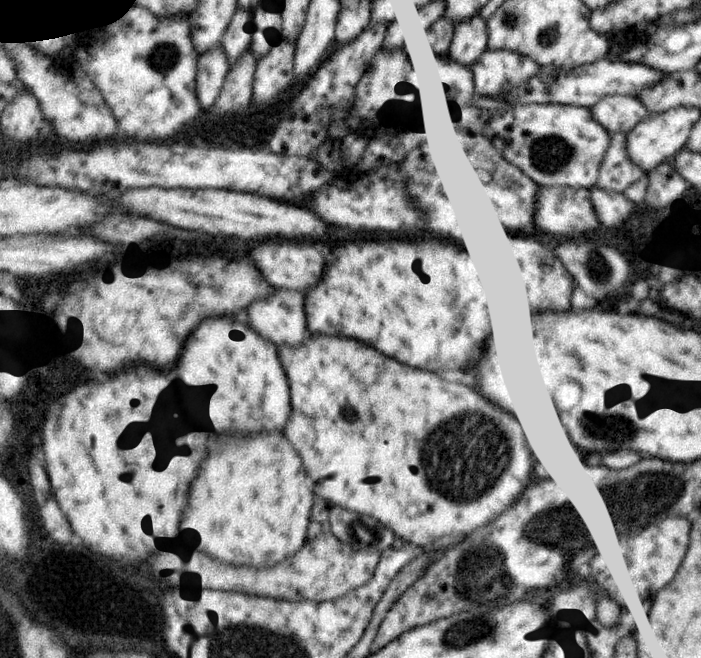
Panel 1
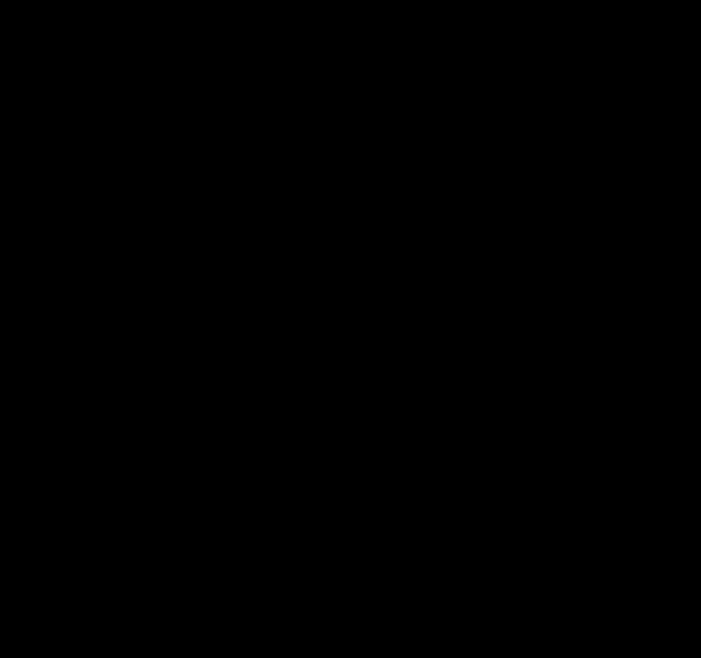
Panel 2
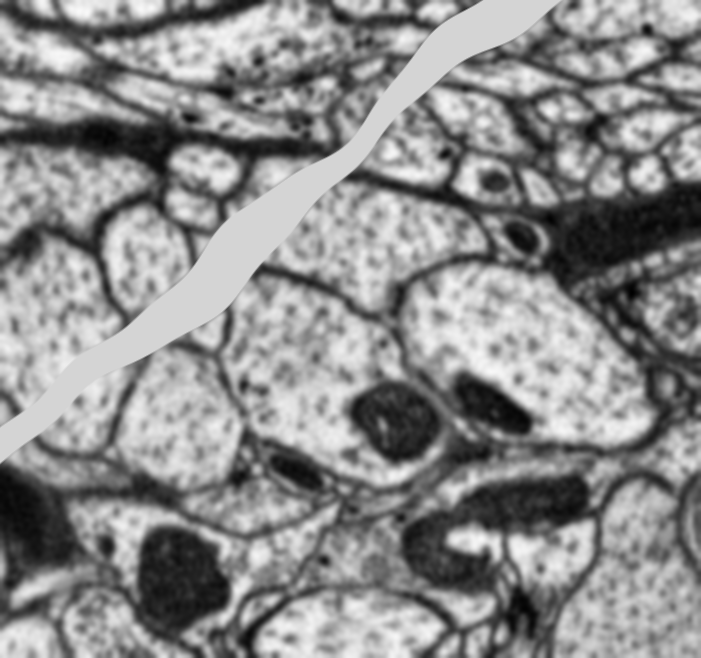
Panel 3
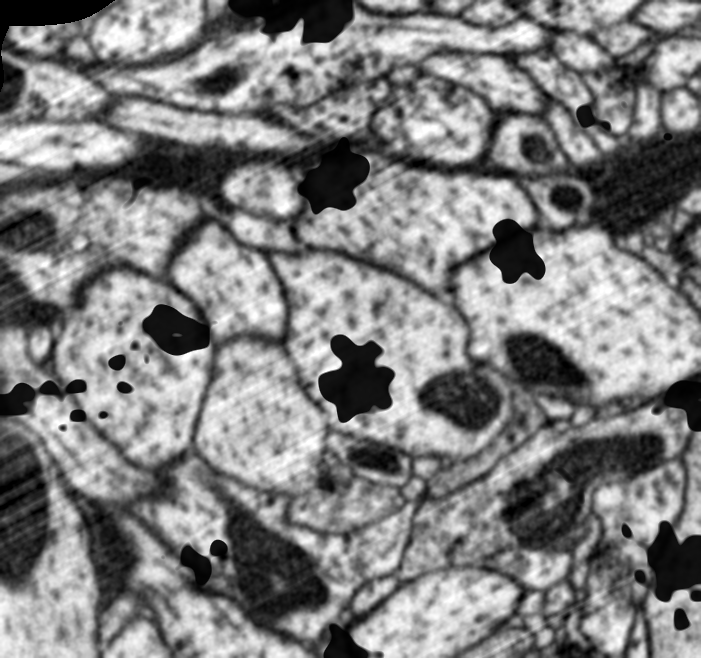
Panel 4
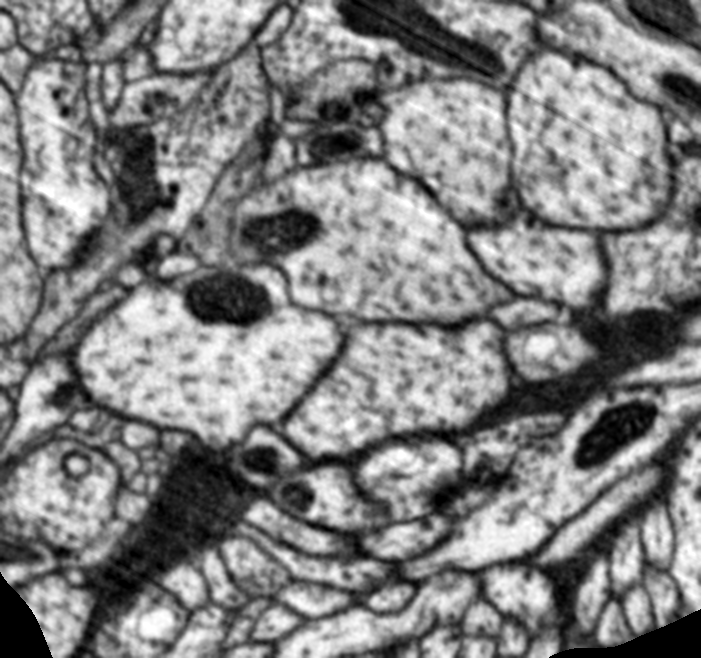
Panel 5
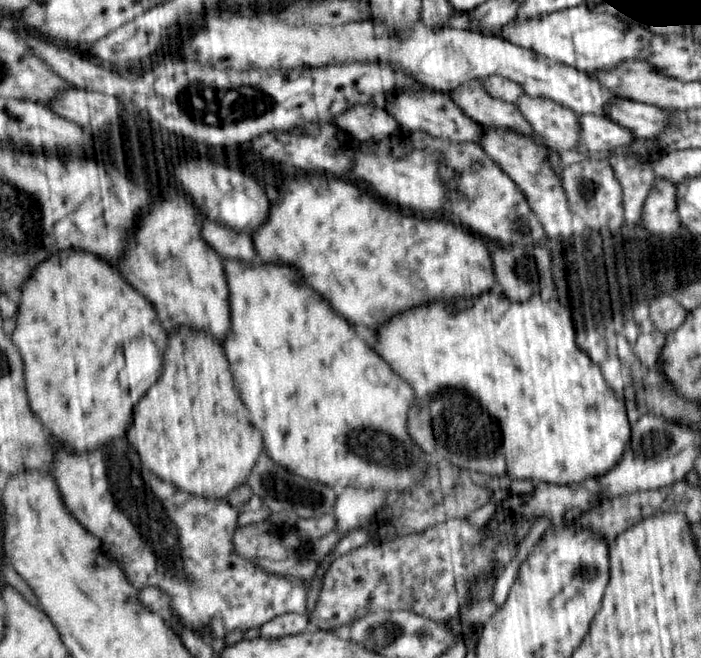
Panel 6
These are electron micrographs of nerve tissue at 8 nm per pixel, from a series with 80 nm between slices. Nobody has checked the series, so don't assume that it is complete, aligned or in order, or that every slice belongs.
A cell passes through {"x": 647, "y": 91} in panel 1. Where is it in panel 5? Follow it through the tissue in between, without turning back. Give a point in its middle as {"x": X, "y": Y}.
{"x": 275, "y": 622}

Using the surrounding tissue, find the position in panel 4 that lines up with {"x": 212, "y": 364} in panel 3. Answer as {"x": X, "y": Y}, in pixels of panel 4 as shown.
{"x": 279, "y": 367}

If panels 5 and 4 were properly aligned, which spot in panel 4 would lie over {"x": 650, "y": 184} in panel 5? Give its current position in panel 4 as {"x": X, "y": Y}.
{"x": 93, "y": 293}

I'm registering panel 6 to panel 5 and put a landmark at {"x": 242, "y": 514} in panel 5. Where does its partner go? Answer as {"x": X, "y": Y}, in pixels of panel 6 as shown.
{"x": 576, "y": 243}

